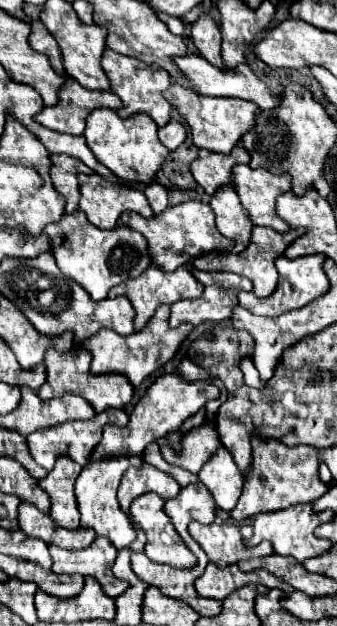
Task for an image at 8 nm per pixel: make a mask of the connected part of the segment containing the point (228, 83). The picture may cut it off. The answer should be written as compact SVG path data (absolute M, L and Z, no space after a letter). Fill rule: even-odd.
M188 54L188 56L182 56L182 58L176 58L176 64L178 68L182 70L184 78L196 88L196 92L204 90L204 96L228 96L228 98L242 98L242 100L250 100L254 104L258 104L260 110L268 110L268 108L276 108L280 106L280 100L282 96L278 92L272 92L252 70L248 64L242 64L240 68L234 68L234 70L228 70L228 68L216 68L212 66L208 60L204 60L202 56L194 56L194 54Z

